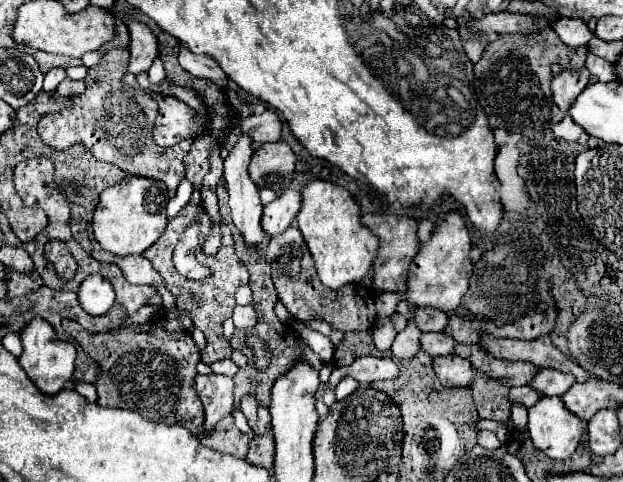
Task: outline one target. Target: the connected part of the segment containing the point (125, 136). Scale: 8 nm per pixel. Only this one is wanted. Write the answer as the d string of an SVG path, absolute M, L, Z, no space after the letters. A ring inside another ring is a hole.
M111 49L107 51L103 57L101 57L101 63L97 67L91 67L89 69L89 75L85 79L87 83L87 89L73 97L73 107L71 109L65 109L59 117L57 113L51 113L51 115L45 115L39 123L37 123L37 133L39 137L43 139L45 145L57 149L57 151L63 151L75 143L83 143L85 147L89 147L93 151L93 155L99 159L99 161L109 161L109 163L115 163L117 167L121 167L123 171L127 171L129 175L137 175L137 177L153 177L167 183L167 190L169 198L172 198L177 191L177 187L183 177L185 177L185 167L183 167L183 157L185 153L189 151L191 147L191 137L185 139L185 145L173 145L173 147L157 147L153 143L153 123L155 123L155 117L157 117L157 101L149 95L149 93L141 93L133 87L127 87L121 83L121 77L125 75L127 71L127 59L129 59L129 53L125 49Z

